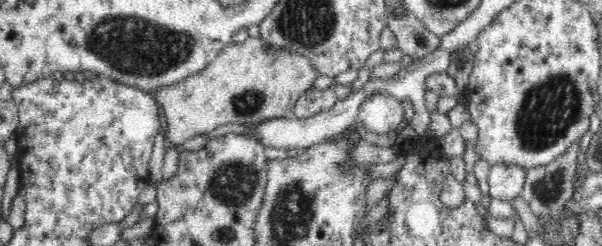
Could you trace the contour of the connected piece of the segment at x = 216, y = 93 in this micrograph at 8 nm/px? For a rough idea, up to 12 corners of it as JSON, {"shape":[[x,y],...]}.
{"shape":[[249,36],[152,95],[168,145],[291,115],[311,58]]}

